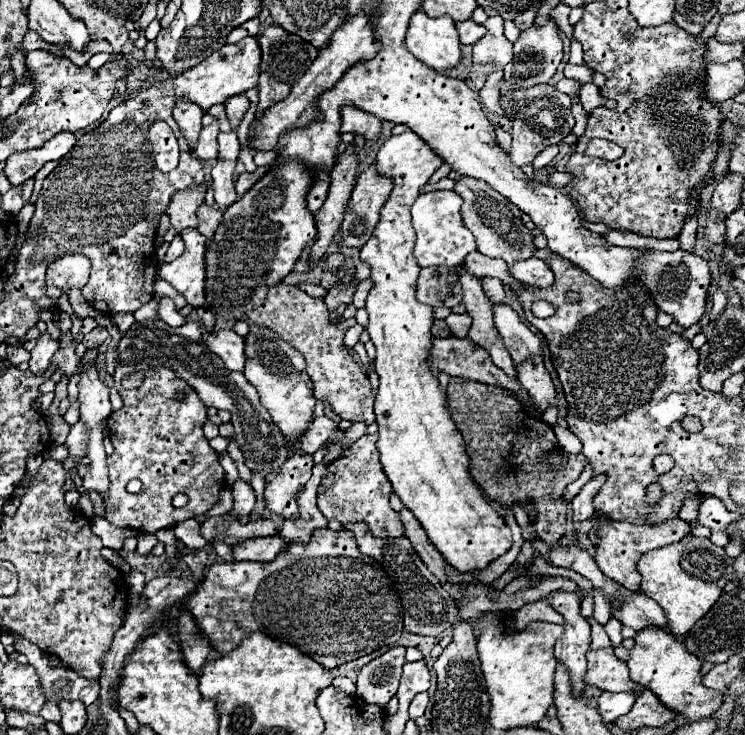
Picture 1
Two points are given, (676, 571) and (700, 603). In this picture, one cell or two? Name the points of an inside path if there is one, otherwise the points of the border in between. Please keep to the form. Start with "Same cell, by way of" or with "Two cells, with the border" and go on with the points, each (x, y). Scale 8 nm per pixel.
Same cell, by way of (692, 598)

